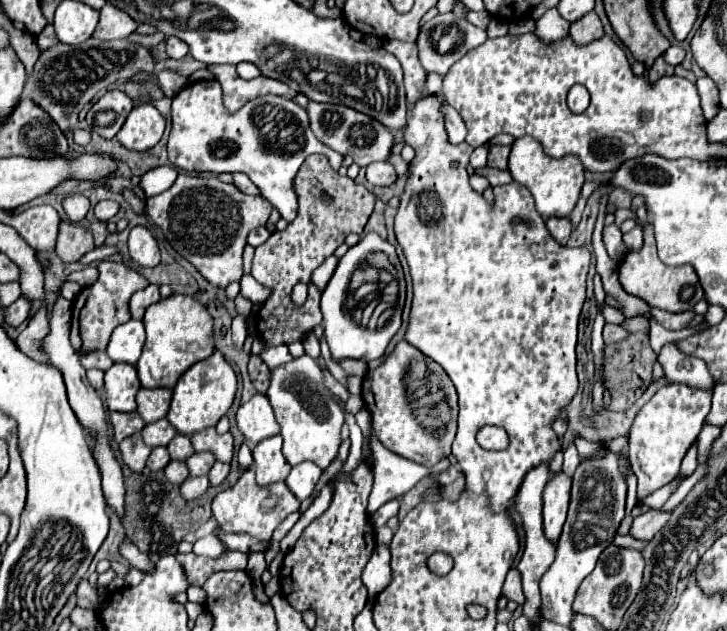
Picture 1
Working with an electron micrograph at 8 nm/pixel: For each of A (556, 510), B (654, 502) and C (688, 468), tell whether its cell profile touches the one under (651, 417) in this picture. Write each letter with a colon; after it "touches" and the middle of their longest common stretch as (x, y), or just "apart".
A: apart
B: touches (658, 488)
C: touches (683, 458)

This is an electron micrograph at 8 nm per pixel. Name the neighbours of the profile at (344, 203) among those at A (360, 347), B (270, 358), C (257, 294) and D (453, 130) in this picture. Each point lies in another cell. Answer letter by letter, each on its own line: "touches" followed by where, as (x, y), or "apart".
A: touches (320, 308)
B: touches (270, 345)
C: touches (263, 285)
D: apart

